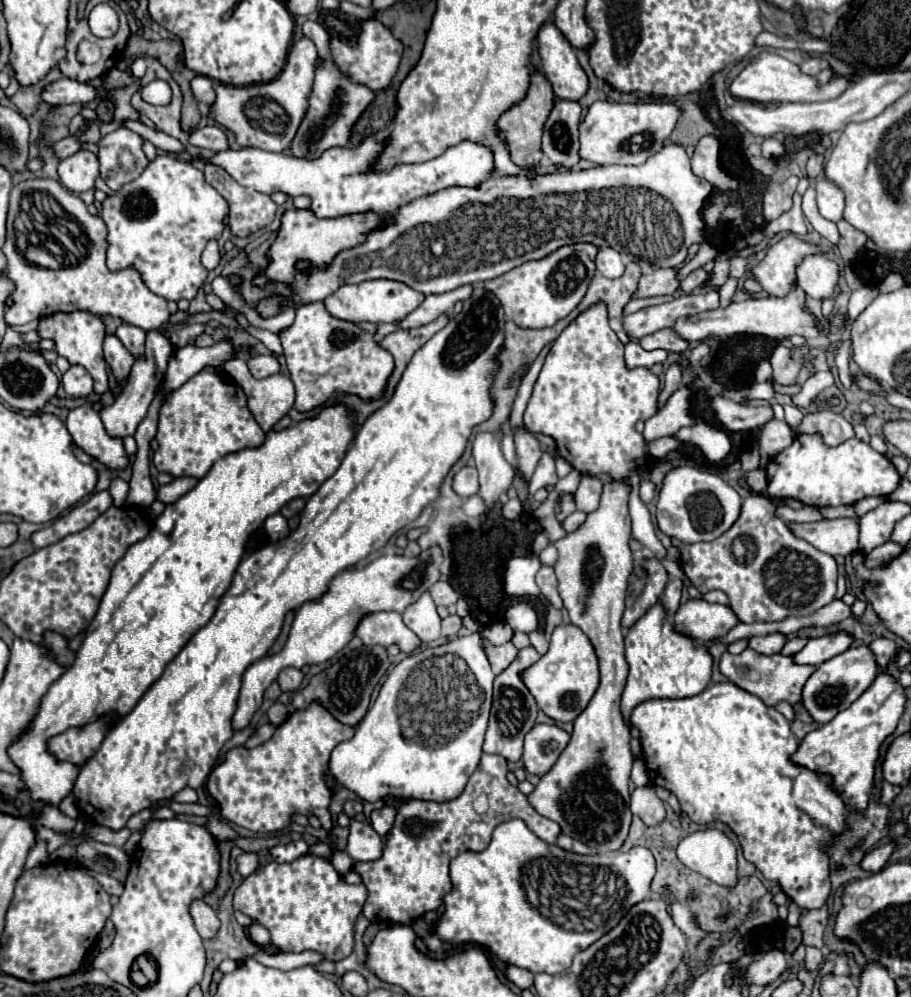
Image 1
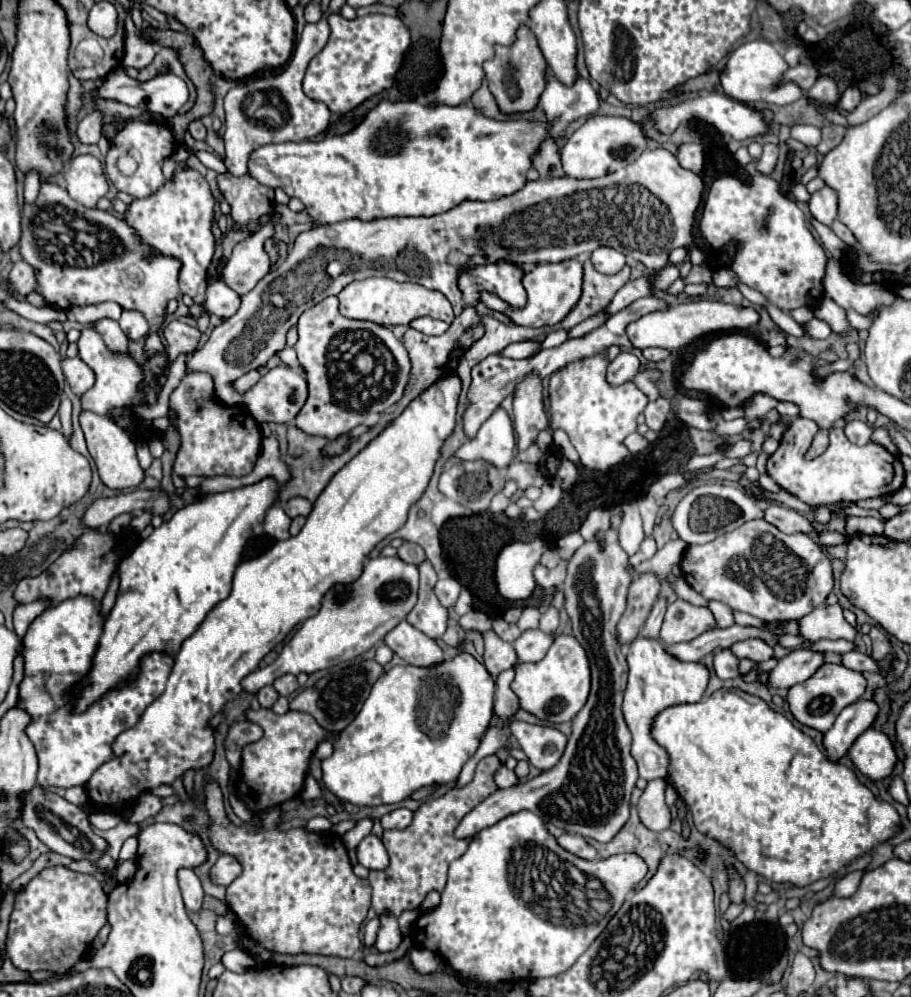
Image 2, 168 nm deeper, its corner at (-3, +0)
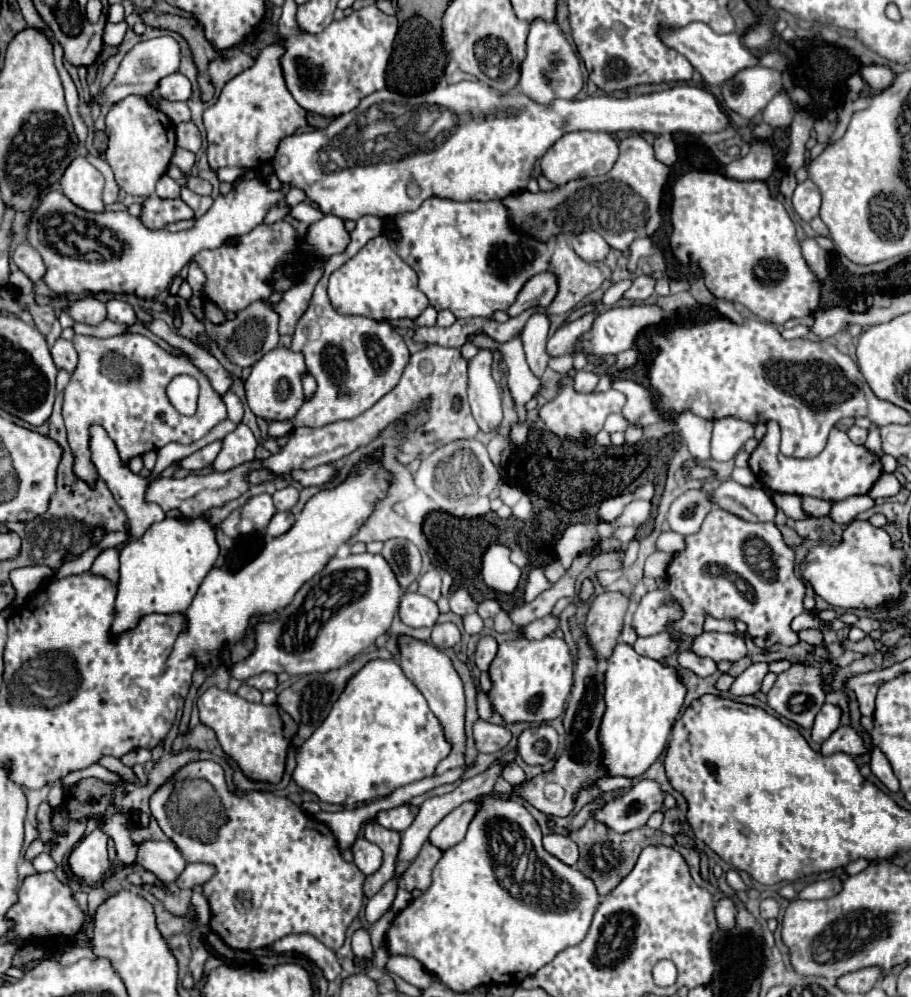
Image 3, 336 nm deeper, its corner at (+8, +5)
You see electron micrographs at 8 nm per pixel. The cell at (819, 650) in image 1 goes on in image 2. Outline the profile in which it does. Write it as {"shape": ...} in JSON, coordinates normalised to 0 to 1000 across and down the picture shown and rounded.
{"shape":[[[873,650],[868,652],[868,656],[855,662],[849,674],[844,674],[842,688],[868,690],[877,684],[884,684],[888,678],[892,678],[903,664],[906,662],[901,654],[890,654],[888,650]]]}

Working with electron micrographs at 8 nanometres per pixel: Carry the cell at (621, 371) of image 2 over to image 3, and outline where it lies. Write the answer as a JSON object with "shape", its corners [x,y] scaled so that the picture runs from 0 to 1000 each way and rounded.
{"shape":[[[634,372],[634,374],[630,374],[630,392],[634,392],[634,394],[648,394],[656,386],[656,382],[659,382],[656,374]]]}

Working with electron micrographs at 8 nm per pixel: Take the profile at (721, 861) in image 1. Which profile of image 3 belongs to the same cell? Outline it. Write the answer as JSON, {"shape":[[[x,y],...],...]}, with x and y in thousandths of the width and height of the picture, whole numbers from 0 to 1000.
{"shape":[[[790,902],[786,906],[786,926],[793,934],[804,934],[808,930],[808,910],[804,902]]]}

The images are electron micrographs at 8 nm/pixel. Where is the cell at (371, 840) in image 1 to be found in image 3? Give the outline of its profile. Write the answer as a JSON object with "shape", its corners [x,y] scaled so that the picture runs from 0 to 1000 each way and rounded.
{"shape":[[[393,842],[386,848],[386,854],[389,854],[389,866],[400,878],[408,878],[408,876],[413,876],[417,872],[419,854],[417,854],[415,848],[411,848],[411,846],[402,844],[402,842]]]}

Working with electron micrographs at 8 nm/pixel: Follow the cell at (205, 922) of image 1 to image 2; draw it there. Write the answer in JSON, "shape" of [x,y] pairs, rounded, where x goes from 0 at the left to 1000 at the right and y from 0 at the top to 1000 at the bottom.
{"shape":[[[196,873],[196,891],[201,895],[201,905],[207,915],[218,915],[223,905],[223,891],[212,873]]]}

